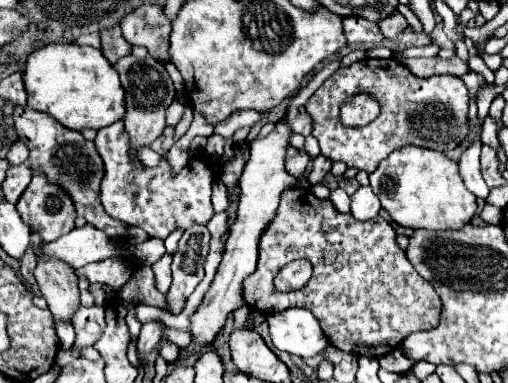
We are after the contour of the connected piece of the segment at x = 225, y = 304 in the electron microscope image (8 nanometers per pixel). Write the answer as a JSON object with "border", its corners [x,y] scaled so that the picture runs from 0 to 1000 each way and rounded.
{"border":[[[547,319],[543,334],[535,339],[535,350],[528,350],[516,366],[500,366],[492,371],[492,418],[472,460],[472,538],[465,554],[465,574],[453,595],[453,621],[441,653],[441,674],[429,695],[429,710],[421,721],[421,736],[413,742],[413,757],[402,768],[402,783],[394,794],[394,804],[382,815],[378,825],[378,851],[374,851],[374,872],[378,872],[378,898],[370,909],[354,914],[354,930],[378,930],[386,924],[398,903],[417,898],[421,877],[433,867],[433,856],[445,841],[445,825],[469,804],[480,799],[476,783],[476,731],[480,721],[496,715],[504,705],[504,679],[508,679],[508,621],[520,606],[520,595],[535,580],[547,527],[551,527],[551,507],[563,491],[579,491],[587,486],[583,465],[571,460],[559,444],[559,407],[563,407],[563,381],[567,381],[567,355],[571,355],[571,334],[563,329],[563,319]]]}

